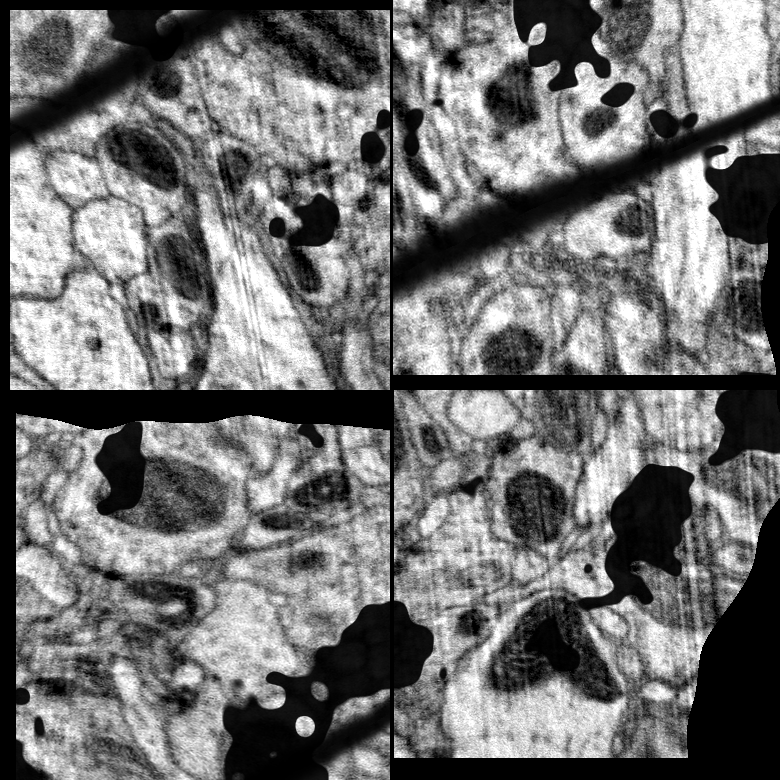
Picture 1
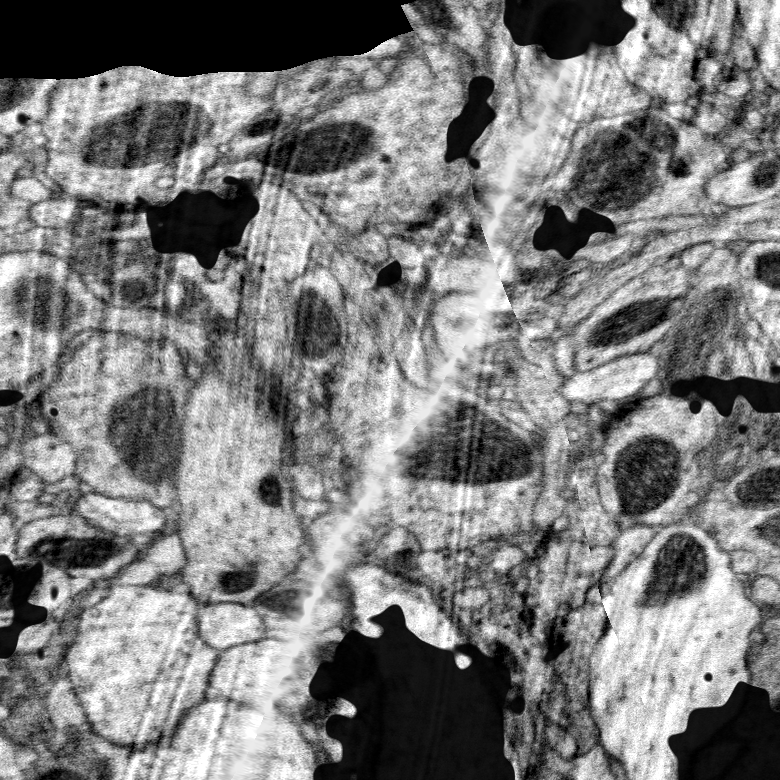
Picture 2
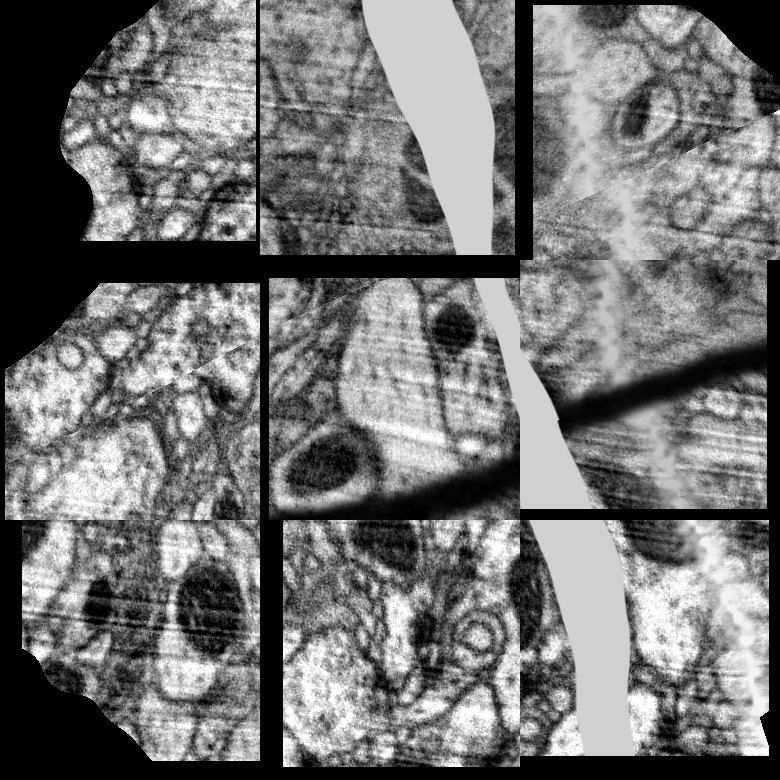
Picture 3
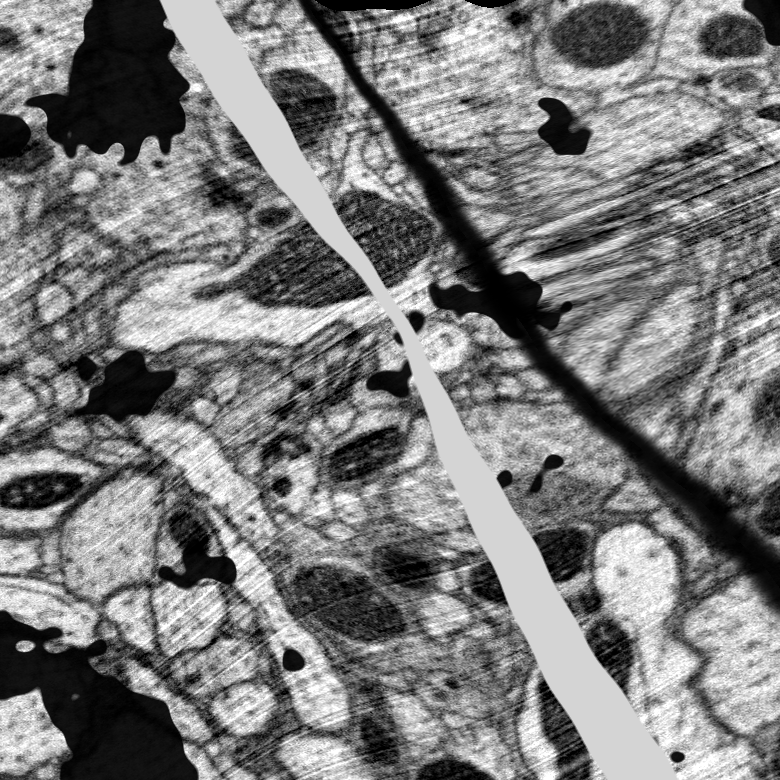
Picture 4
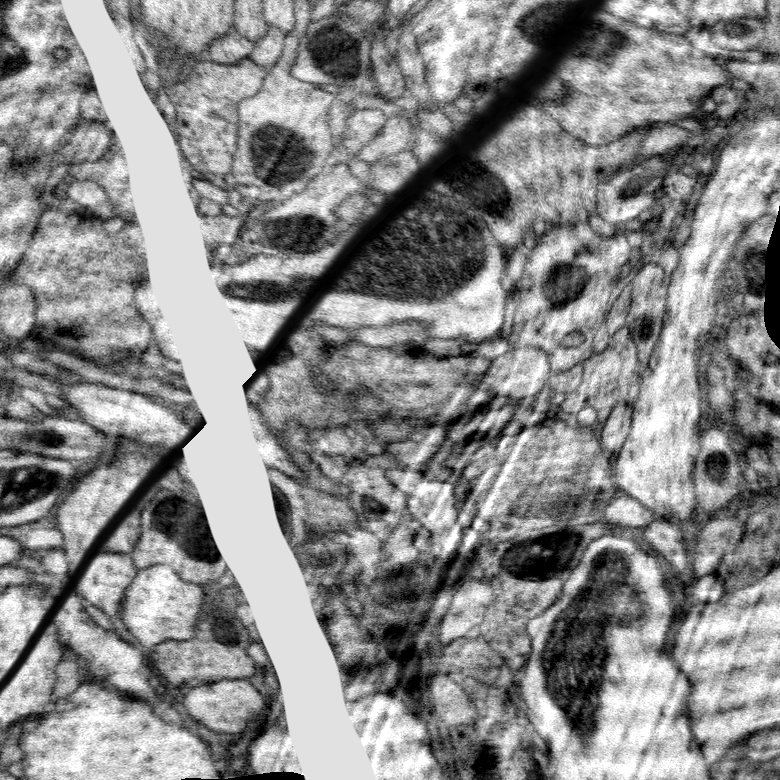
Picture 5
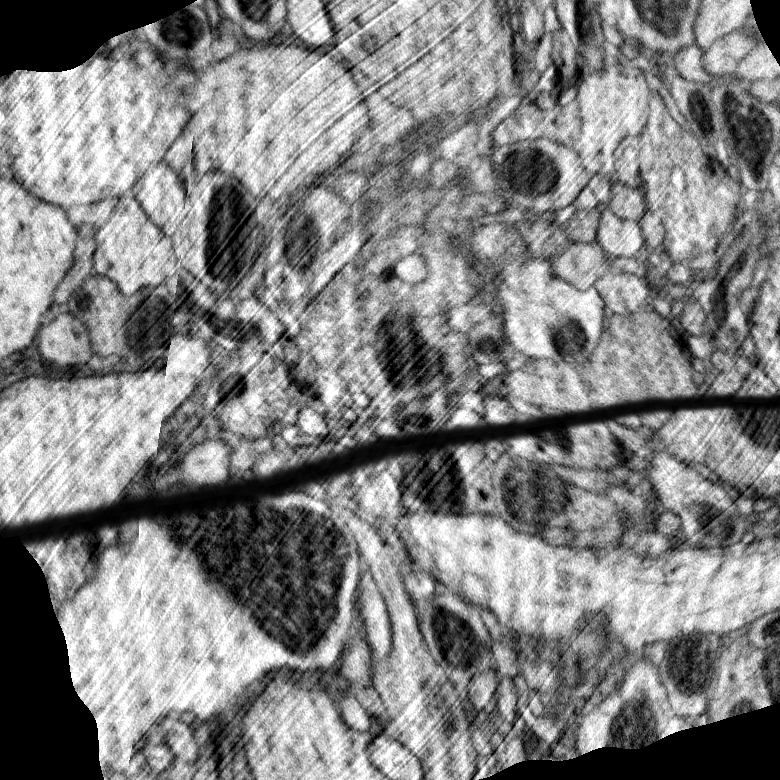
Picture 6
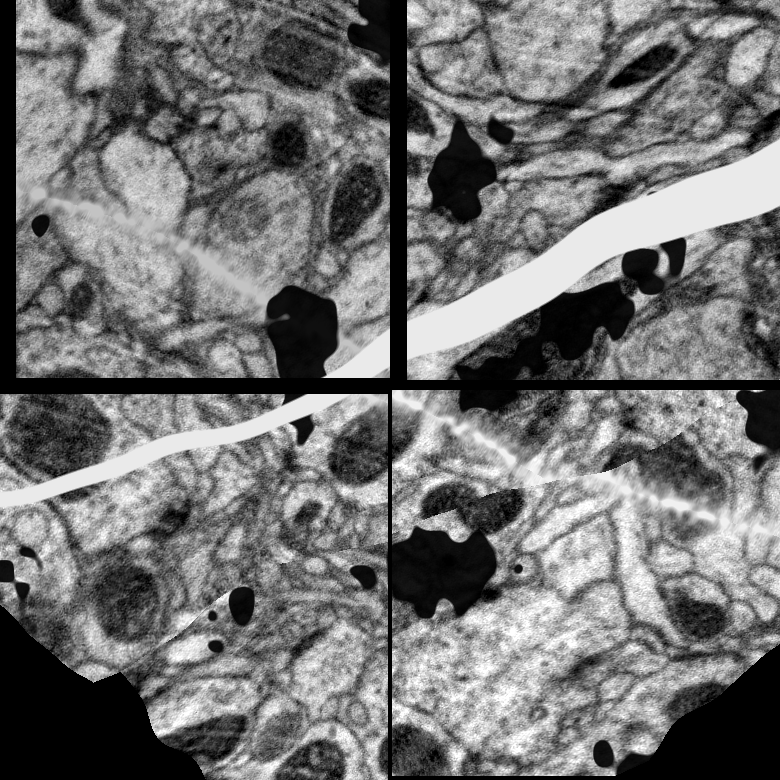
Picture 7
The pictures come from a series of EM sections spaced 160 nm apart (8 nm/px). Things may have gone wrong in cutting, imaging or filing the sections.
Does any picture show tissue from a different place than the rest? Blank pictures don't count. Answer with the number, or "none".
3

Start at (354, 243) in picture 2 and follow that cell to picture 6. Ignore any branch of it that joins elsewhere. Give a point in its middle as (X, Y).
(625, 203)

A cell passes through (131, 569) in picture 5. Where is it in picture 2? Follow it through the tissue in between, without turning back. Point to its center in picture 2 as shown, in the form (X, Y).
(227, 624)

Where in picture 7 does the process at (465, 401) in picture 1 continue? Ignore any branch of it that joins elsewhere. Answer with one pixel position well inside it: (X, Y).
(383, 278)

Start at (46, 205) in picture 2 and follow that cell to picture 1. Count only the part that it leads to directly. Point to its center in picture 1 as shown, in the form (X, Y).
(50, 575)

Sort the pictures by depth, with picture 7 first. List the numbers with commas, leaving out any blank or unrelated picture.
7, 4, 5, 6, 1, 2

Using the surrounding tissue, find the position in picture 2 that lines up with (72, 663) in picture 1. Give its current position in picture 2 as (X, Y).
(152, 278)

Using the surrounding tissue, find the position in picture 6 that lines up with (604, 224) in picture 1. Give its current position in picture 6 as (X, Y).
(717, 510)

